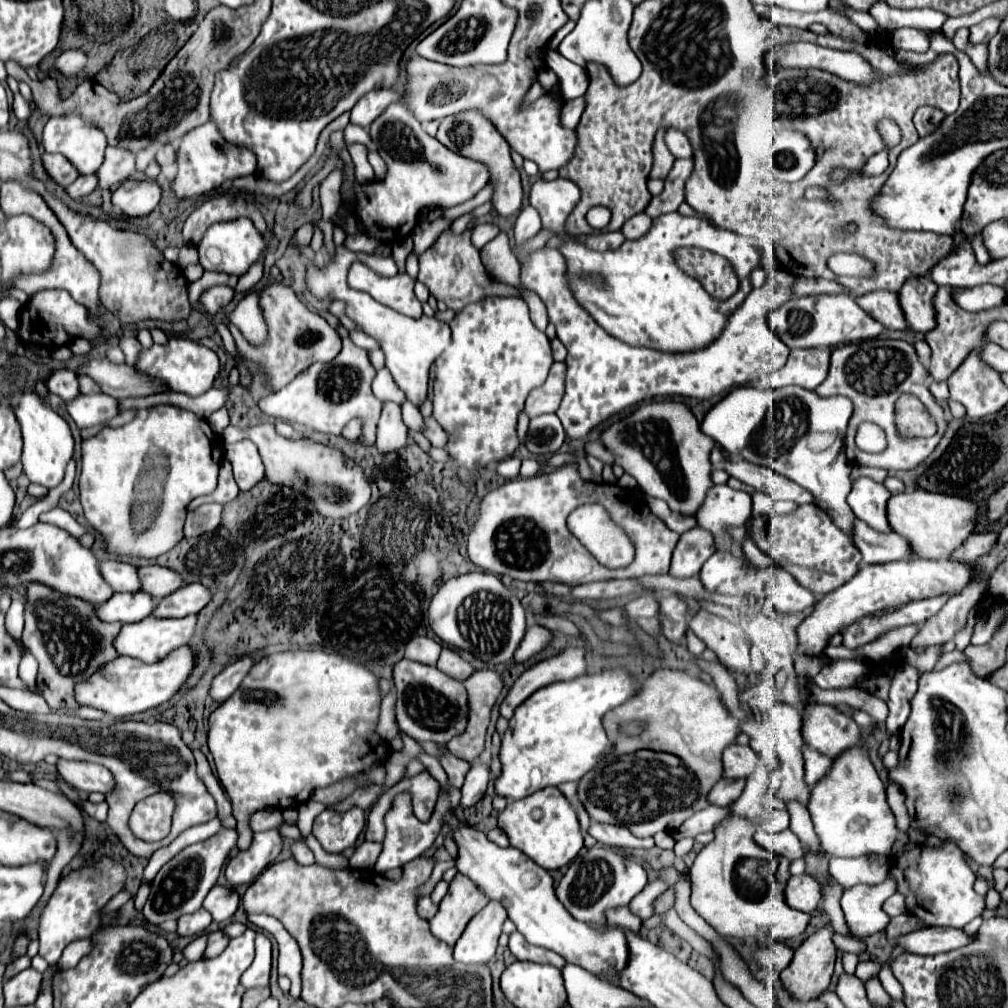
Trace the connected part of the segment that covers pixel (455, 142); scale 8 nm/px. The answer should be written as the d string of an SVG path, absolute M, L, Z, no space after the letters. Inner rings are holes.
M464 110L464 112L458 112L454 116L444 118L440 122L436 138L444 146L448 146L450 150L456 150L468 158L476 158L476 160L488 164L488 168L492 170L490 180L496 182L496 192L492 196L492 202L494 202L494 208L498 214L510 216L510 214L520 212L520 208L522 208L522 184L520 184L518 170L512 164L512 156L510 156L512 148L504 140L504 136L498 132L498 128L492 122L488 122L488 118L480 110Z

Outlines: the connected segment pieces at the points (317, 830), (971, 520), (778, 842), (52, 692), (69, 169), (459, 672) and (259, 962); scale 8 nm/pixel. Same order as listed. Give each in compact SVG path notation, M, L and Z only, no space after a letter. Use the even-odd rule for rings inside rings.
M352 808L346 814L324 810L316 816L312 834L328 854L342 854L346 848L354 846L364 826L366 816L360 808Z
M924 488L914 492L896 494L888 500L888 520L892 522L892 530L900 536L908 538L912 542L912 548L916 550L916 558L950 558L956 548L960 548L970 534L974 534L976 526L976 504L972 498L964 496L952 496L952 494L940 494L940 492L928 492Z
M758 830L754 834L754 842L776 856L784 856L788 860L802 858L802 844L792 830L782 830L778 834L768 834L764 830Z
M30 582L26 594L28 604L24 612L26 626L22 632L22 642L40 664L38 688L52 710L78 710L80 704L74 698L76 682L86 682L100 666L120 656L114 648L114 638L118 636L122 624L102 622L96 616L94 604L60 594L40 582Z
M44 152L42 154L42 160L44 160L44 166L48 170L48 174L60 184L60 186L70 186L76 178L78 178L78 170L76 166L62 154L48 154Z
M444 648L442 654L440 654L440 660L436 664L442 672L446 672L448 676L452 678L458 678L458 680L466 680L472 672L474 672L474 666L470 662L466 662L458 652L450 650L450 648Z
M256 934L256 958L250 968L241 976L242 986L248 990L253 987L269 985L272 964L272 944L264 934Z

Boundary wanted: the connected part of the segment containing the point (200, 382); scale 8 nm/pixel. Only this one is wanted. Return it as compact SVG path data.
M170 336L168 344L152 344L150 348L142 348L134 364L138 372L162 380L170 390L184 392L188 396L202 396L208 392L218 374L218 366L218 356L210 348L180 336Z

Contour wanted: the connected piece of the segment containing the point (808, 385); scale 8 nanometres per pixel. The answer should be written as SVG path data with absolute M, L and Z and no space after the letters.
M828 348L790 350L786 366L762 376L760 386L768 390L778 390L784 386L800 386L804 390L816 390L816 386L824 382L828 366L830 366Z

